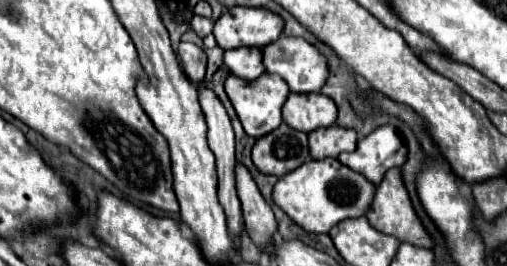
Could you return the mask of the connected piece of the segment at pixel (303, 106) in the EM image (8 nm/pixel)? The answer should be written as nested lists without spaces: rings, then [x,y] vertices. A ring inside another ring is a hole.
[[[289,93],[281,113],[291,129],[305,133],[331,127],[337,119],[335,103],[323,93]]]

